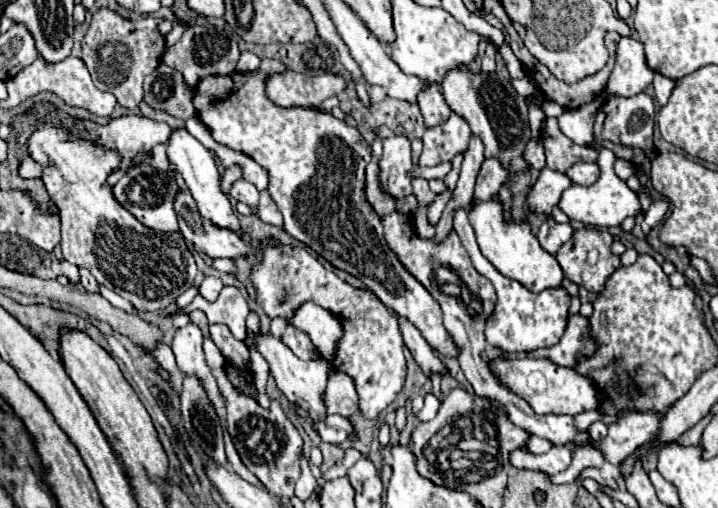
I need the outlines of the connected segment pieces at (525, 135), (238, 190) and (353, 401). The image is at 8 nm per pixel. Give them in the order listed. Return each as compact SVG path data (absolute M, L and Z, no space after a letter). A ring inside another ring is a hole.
M454 67L454 71L448 71L446 79L442 79L442 89L450 109L462 115L470 123L472 133L482 139L486 157L500 157L502 163L508 165L512 157L524 153L530 141L528 109L524 97L516 93L510 81L496 73L470 73L466 67Z
M238 179L236 183L232 183L228 195L234 197L236 201L248 203L250 207L258 207L258 189L252 183L248 183L246 179Z
M336 373L334 377L328 379L326 405L328 405L328 413L342 415L346 419L358 413L358 391L350 375Z

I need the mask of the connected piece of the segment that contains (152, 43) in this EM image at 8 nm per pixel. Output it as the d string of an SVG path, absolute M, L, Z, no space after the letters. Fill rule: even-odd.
M100 7L90 21L90 27L82 39L82 61L86 63L92 81L98 89L110 91L118 103L126 109L134 109L142 101L142 81L150 75L162 61L166 51L164 35L158 33L158 25L164 19L160 17L142 17L142 19L124 19L110 7Z

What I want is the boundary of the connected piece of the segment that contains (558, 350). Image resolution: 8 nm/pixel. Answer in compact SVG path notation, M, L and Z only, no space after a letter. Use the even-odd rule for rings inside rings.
M580 313L568 317L568 327L558 345L542 351L532 351L528 357L548 357L552 363L560 367L574 369L578 365L578 355L590 355L590 327L586 327L588 319Z

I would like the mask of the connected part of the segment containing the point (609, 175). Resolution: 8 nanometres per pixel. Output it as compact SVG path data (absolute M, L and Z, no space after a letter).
M594 145L594 149L598 151L598 165L600 165L600 179L590 185L590 187L570 187L564 191L558 207L576 221L582 221L586 225L598 225L598 227L618 227L626 217L636 217L640 213L640 201L638 195L626 185L626 181L622 181L613 169L613 160L603 158L616 158L614 153L602 147L602 145Z

